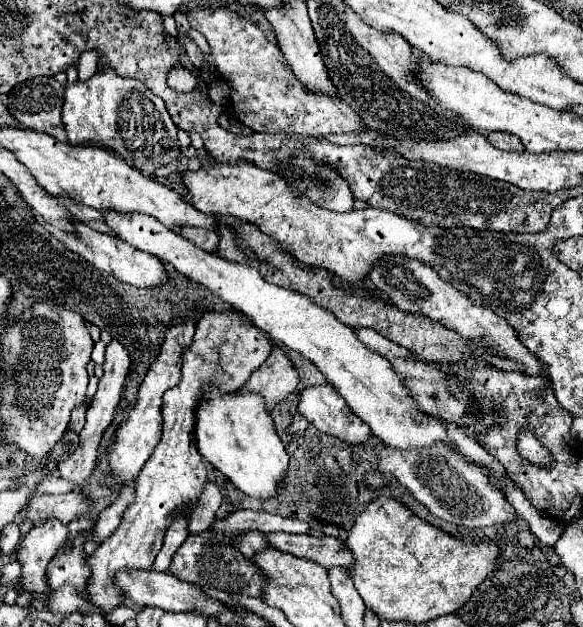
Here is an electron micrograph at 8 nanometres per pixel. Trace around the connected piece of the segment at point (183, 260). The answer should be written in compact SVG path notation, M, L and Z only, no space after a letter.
M103 212L103 218L121 240L135 246L137 250L149 252L159 260L173 264L181 274L207 286L221 300L247 314L257 324L257 328L265 330L273 340L285 344L291 350L297 350L307 360L311 360L327 378L327 382L345 398L349 408L371 426L371 434L387 446L421 448L431 446L437 440L451 444L445 432L445 424L441 424L437 418L427 418L417 408L415 400L409 396L409 388L401 376L391 370L389 362L365 348L349 326L341 324L331 312L313 304L307 296L269 284L253 266L237 264L217 254L203 252L151 216L119 216L117 212Z

